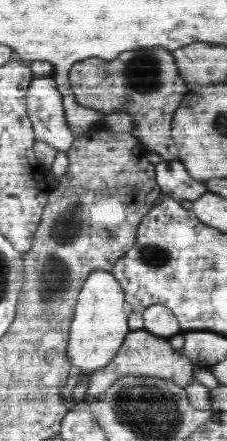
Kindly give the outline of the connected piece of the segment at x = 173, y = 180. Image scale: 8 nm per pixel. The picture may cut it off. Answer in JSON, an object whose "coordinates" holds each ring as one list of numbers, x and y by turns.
{"coordinates":[[179,160,163,161,155,166,155,179,160,185,162,195,170,195,177,201,198,200,208,193,203,181,194,180]]}

